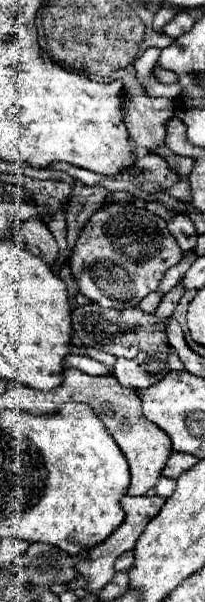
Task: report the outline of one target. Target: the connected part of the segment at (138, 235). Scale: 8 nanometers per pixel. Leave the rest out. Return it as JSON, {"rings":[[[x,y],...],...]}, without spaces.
{"rings":[[[108,205],[98,209],[84,225],[70,255],[70,271],[78,283],[80,293],[86,295],[92,303],[122,311],[122,309],[138,307],[138,303],[148,293],[158,289],[162,275],[180,259],[182,259],[182,249],[166,229],[166,221],[162,217],[158,217],[156,213],[146,213],[146,209],[140,209],[136,205],[126,205],[126,207]]]}

